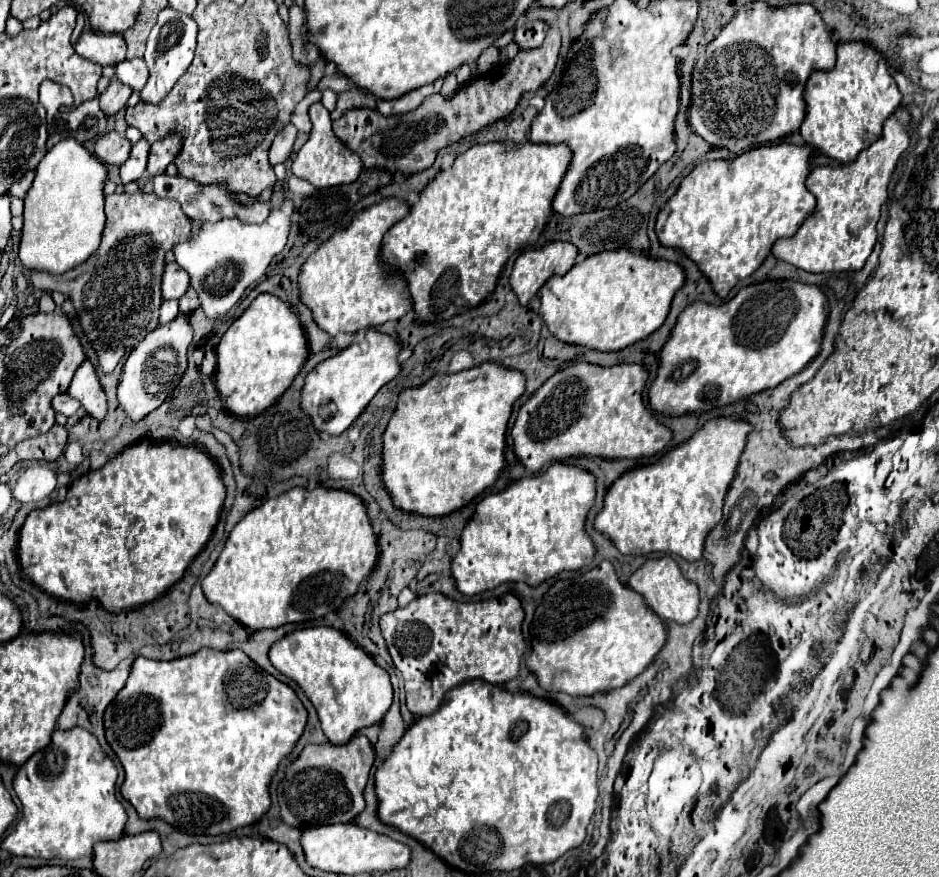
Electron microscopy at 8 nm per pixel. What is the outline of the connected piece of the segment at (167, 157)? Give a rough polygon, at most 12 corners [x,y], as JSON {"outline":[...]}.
{"outline":[[173,134],[151,146],[147,174],[163,174],[181,150]]}

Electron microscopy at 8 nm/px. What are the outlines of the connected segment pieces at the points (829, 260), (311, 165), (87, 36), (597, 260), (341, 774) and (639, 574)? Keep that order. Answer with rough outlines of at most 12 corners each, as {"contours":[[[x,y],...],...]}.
{"contours":[[[899,106],[851,164],[819,166],[815,212],[773,254],[801,270],[861,270],[911,112]],[[309,108],[309,140],[291,172],[315,188],[351,184],[361,160],[331,130],[329,110]],[[77,16],[73,48],[79,56],[117,66],[127,48],[121,34],[93,32]],[[585,258],[541,288],[567,344],[615,352],[665,322],[685,270]],[[309,744],[277,788],[295,828],[353,822],[375,750]],[[669,556],[647,560],[629,586],[661,620],[697,616],[699,588]]]}

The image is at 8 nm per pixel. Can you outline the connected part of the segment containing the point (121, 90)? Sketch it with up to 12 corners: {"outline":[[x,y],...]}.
{"outline":[[113,78],[109,88],[99,94],[105,116],[125,108],[129,86]]}

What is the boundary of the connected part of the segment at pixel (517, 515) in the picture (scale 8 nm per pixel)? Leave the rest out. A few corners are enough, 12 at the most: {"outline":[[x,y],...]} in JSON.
{"outline":[[555,462],[477,504],[451,568],[473,596],[591,564],[595,476]]}

